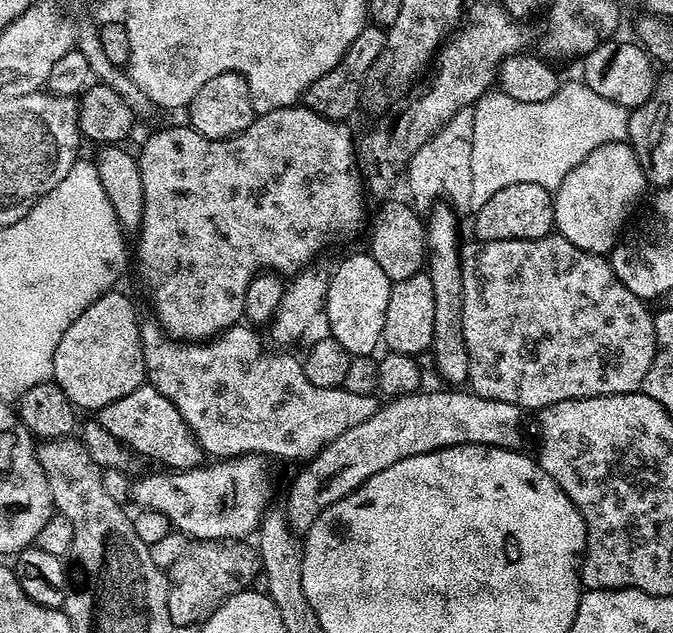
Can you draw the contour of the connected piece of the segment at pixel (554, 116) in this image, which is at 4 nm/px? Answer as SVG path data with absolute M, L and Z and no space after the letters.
M576 80L561 83L546 102L518 102L499 90L489 90L476 101L471 151L471 201L475 209L486 206L488 199L498 190L518 182L534 182L555 190L566 174L570 174L570 170L574 170L574 166L581 164L598 146L627 141L629 109L618 106L618 102L610 102L610 98L602 98L602 94L594 94L588 84Z

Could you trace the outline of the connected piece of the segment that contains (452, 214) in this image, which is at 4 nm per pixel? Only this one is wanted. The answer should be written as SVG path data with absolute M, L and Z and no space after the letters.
M436 202L427 209L424 235L428 241L426 271L430 286L434 286L434 338L431 355L436 355L436 368L445 385L460 386L468 380L468 351L464 341L464 291L460 265L460 228L456 225L458 213L448 202Z

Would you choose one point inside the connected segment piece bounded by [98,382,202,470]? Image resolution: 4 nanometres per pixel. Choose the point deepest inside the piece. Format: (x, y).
(147, 422)

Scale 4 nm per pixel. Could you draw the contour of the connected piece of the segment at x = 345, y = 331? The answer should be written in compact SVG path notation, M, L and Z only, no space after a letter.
M356 252L341 262L340 266L333 270L328 283L328 297L324 299L324 312L328 316L328 328L331 339L337 340L348 351L349 356L372 356L375 348L382 344L384 335L384 323L386 322L386 305L390 303L390 290L393 282L386 278L386 274L374 262L374 258L367 252Z

